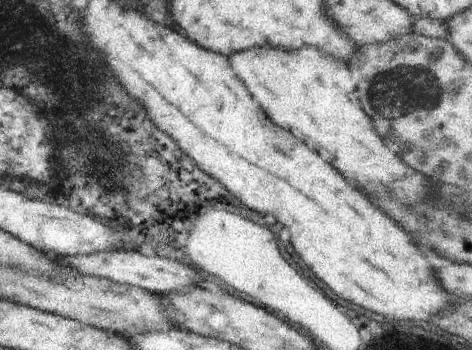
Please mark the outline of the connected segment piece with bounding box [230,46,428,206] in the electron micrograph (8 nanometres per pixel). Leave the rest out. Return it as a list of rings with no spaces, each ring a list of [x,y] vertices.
[[[260,46],[232,54],[230,66],[276,126],[292,132],[292,136],[316,150],[320,158],[342,172],[352,186],[356,187],[356,180],[360,190],[376,190],[382,186],[406,206],[418,206],[420,196],[426,198],[428,180],[423,173],[404,164],[400,160],[402,156],[392,152],[376,134],[376,126],[368,124],[372,120],[358,104],[356,84],[342,59],[316,47],[288,52]]]

